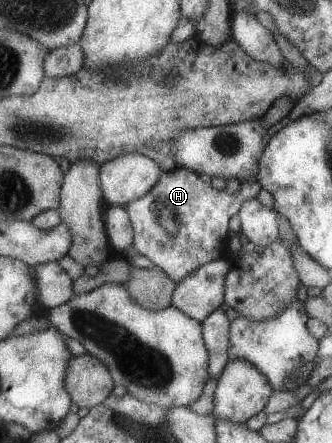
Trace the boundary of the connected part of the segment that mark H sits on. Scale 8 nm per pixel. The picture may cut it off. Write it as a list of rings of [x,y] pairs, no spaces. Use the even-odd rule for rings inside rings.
[[[189,169],[163,172],[159,183],[147,195],[125,206],[134,231],[133,246],[172,281],[179,283],[197,267],[227,256],[227,242],[232,235],[229,229],[231,217],[239,213],[245,201],[257,197],[261,190],[256,175],[247,177],[235,195],[215,189]]]

